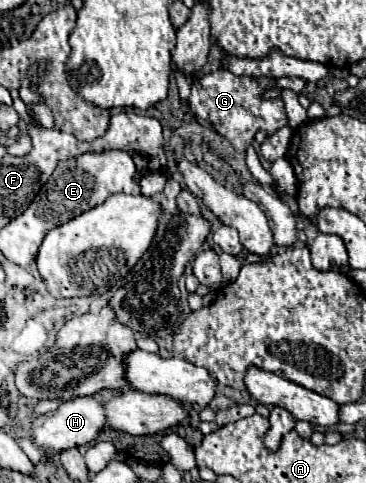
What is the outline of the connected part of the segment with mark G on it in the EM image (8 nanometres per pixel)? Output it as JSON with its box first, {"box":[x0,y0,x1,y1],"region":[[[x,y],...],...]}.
{"box":[188,70,286,152],"region":[[[216,70],[210,74],[190,74],[192,94],[188,98],[190,114],[196,118],[204,118],[212,122],[218,134],[222,134],[238,152],[245,152],[254,140],[258,130],[266,130],[268,134],[286,126],[284,102],[280,98],[266,100],[264,88],[250,76],[234,76],[228,70]]]}

